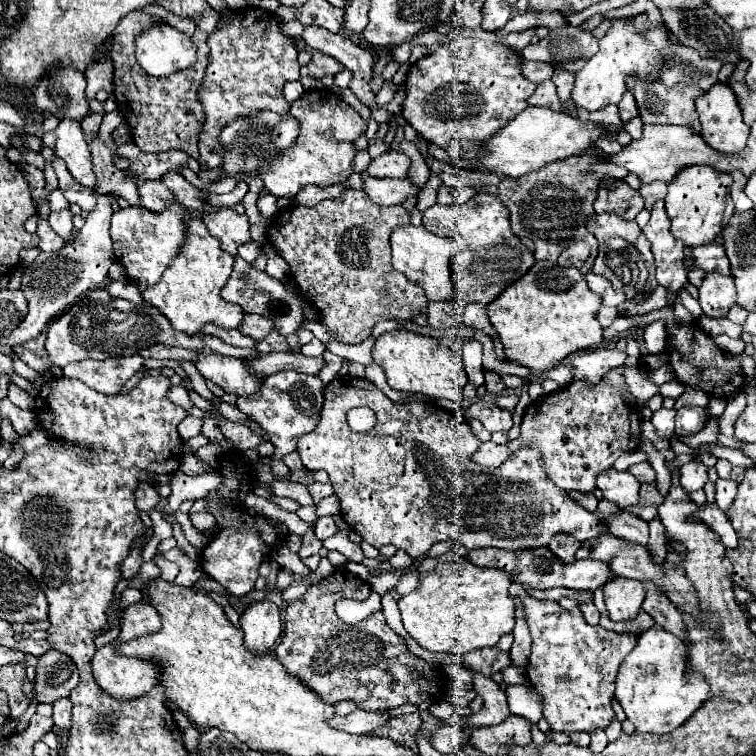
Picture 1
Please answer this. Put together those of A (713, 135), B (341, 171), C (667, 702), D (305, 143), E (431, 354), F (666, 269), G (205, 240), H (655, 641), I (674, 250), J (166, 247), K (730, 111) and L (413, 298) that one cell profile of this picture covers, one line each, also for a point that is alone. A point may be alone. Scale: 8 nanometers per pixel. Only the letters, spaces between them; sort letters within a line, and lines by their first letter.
A K
B D
C H
E
F I
G
J
L

